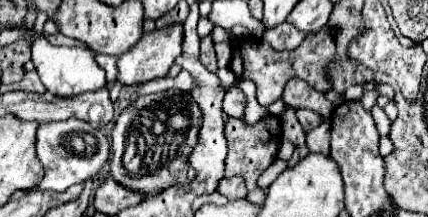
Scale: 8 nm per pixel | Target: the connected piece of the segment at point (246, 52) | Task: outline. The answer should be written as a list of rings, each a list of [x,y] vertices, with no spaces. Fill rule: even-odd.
[[[325,29],[309,33],[305,41],[291,51],[275,51],[257,39],[239,39],[235,41],[235,49],[241,51],[241,79],[253,79],[257,83],[257,101],[263,107],[269,107],[275,99],[281,97],[283,87],[291,77],[307,81],[317,91],[331,91],[331,83],[325,79],[325,67],[335,59],[335,41]]]

